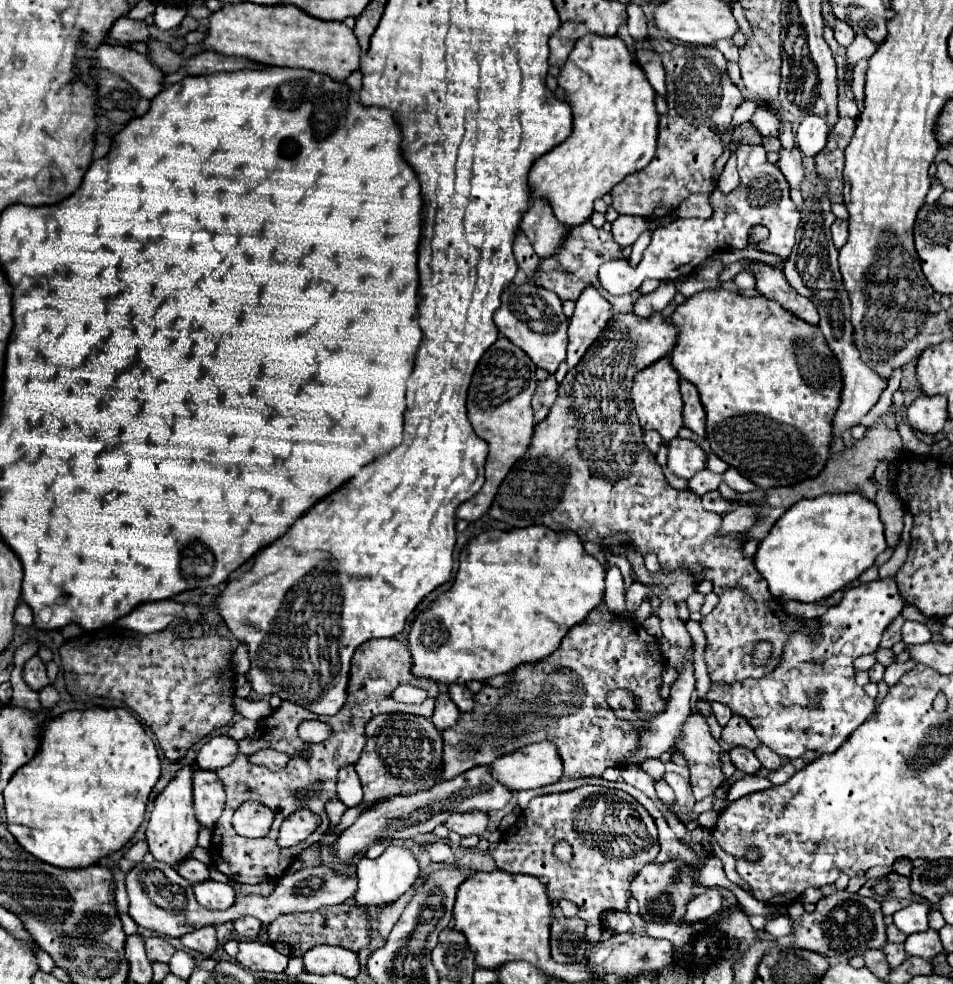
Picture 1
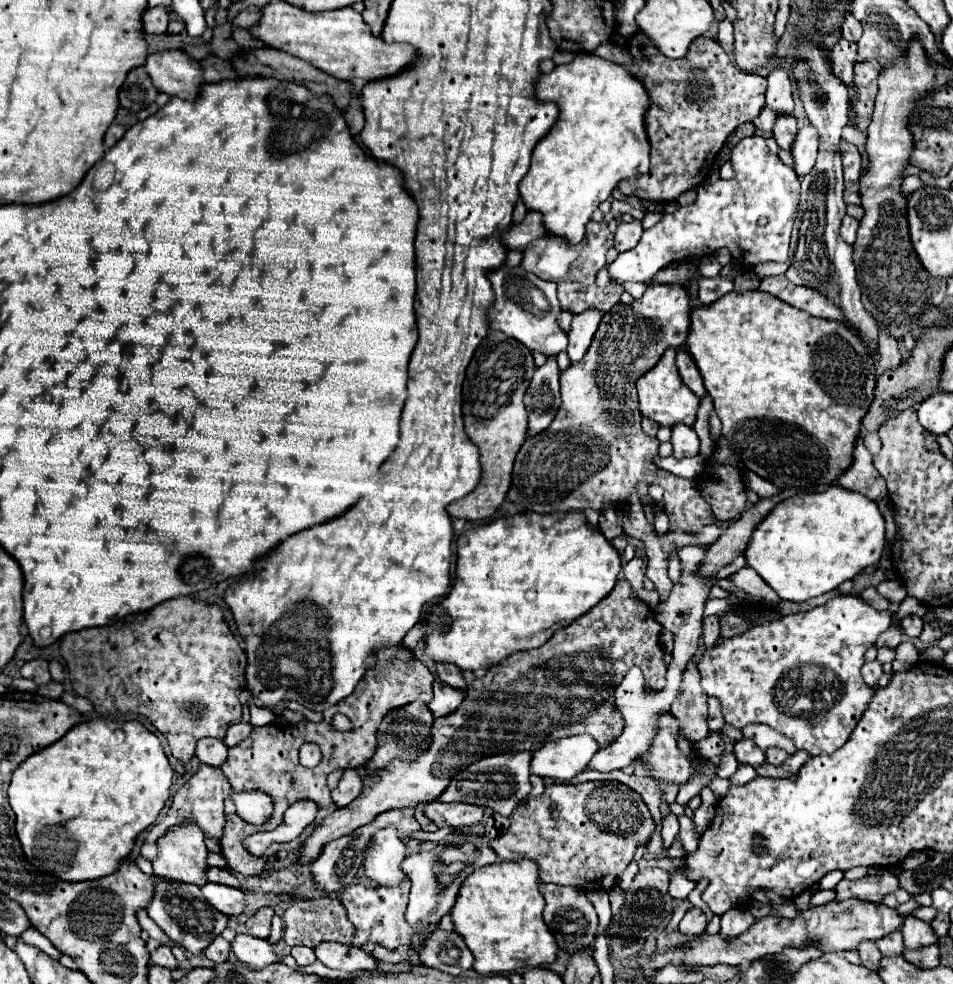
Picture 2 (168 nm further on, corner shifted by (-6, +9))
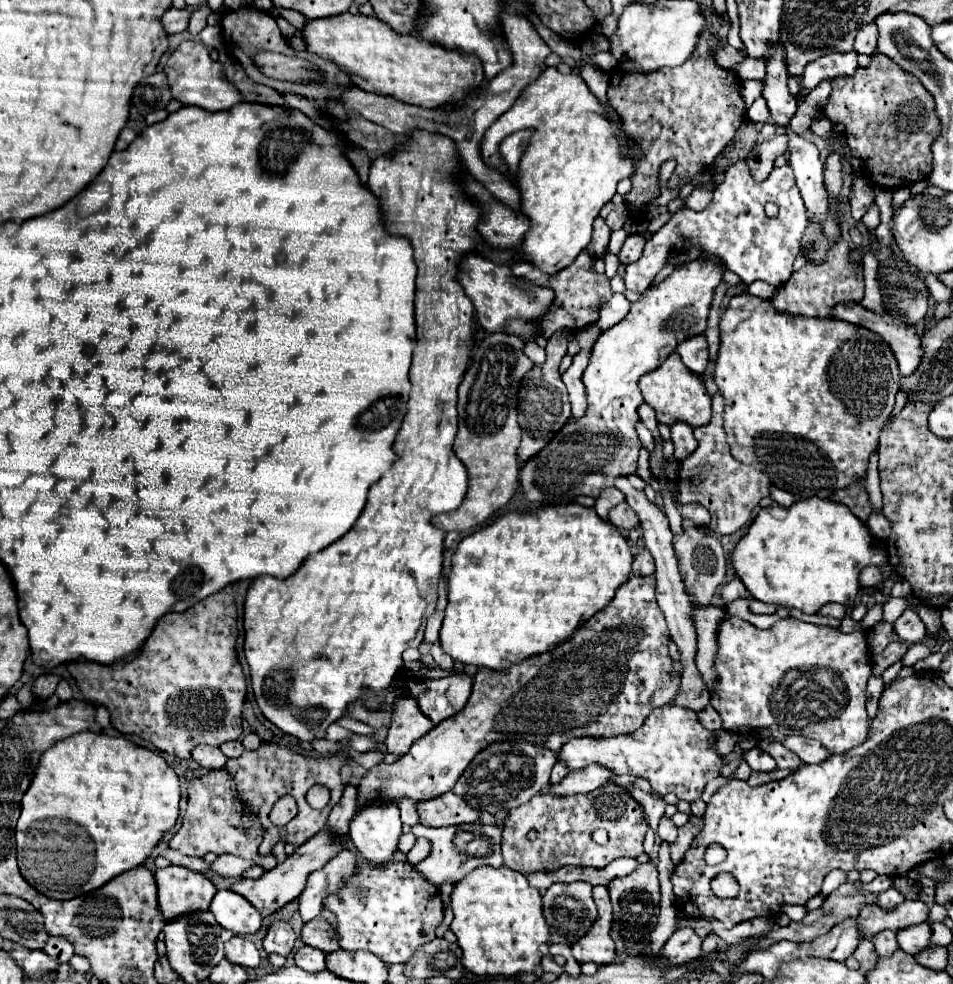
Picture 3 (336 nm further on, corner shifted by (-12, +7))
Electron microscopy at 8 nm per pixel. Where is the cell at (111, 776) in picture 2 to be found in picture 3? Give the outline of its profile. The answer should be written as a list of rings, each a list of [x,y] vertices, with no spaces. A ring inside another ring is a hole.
[[[78,732],[44,752],[22,798],[22,814],[16,824],[20,872],[36,890],[56,900],[92,892],[114,876],[140,866],[150,856],[162,834],[176,824],[178,802],[178,776],[160,752],[136,746],[124,736]]]

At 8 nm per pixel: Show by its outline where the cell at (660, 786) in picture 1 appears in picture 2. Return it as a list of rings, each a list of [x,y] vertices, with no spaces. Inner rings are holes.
[[[670,814],[662,822],[662,842],[664,844],[662,844],[662,850],[656,854],[656,858],[664,858],[666,856],[666,852],[668,852],[668,848],[670,848],[670,844],[672,844],[676,834],[678,834],[678,820],[676,820],[674,814]]]

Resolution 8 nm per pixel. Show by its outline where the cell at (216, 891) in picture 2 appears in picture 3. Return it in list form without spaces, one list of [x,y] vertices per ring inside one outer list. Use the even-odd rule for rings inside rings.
[[[218,890],[210,910],[214,912],[218,924],[234,934],[252,934],[260,928],[262,916],[256,912],[248,900],[232,890]]]

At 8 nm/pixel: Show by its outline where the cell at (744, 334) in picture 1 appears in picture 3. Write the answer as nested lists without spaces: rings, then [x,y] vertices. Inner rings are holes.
[[[748,292],[732,296],[728,308],[722,314],[720,350],[718,350],[718,358],[716,358],[714,382],[716,382],[716,386],[724,398],[724,430],[728,436],[728,444],[732,448],[732,456],[736,460],[740,460],[742,464],[758,468],[760,472],[764,472],[770,478],[770,482],[774,486],[778,486],[786,492],[792,492],[794,496],[798,496],[798,500],[812,498],[812,496],[830,498],[832,492],[846,488],[852,482],[866,476],[868,458],[876,450],[878,434],[880,434],[886,418],[890,416],[890,412],[894,408],[894,398],[900,390],[898,380],[900,380],[900,372],[896,368],[896,358],[892,356],[892,350],[888,348],[888,344],[884,344],[884,340],[880,340],[870,330],[864,330],[862,326],[848,324],[842,320],[832,320],[832,318],[820,320],[820,318],[808,318],[808,316],[792,316],[788,312],[776,310],[770,300],[752,296]]]

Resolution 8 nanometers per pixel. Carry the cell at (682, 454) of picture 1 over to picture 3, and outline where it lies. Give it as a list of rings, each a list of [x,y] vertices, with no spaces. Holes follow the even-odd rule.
[[[676,422],[672,426],[672,442],[674,442],[674,458],[684,460],[696,450],[696,438],[692,434],[692,428],[684,422]]]

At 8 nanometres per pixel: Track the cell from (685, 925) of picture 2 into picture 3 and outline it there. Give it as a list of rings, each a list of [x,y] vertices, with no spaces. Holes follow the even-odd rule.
[[[692,928],[676,930],[662,946],[662,956],[670,964],[686,964],[702,954],[702,938]]]

